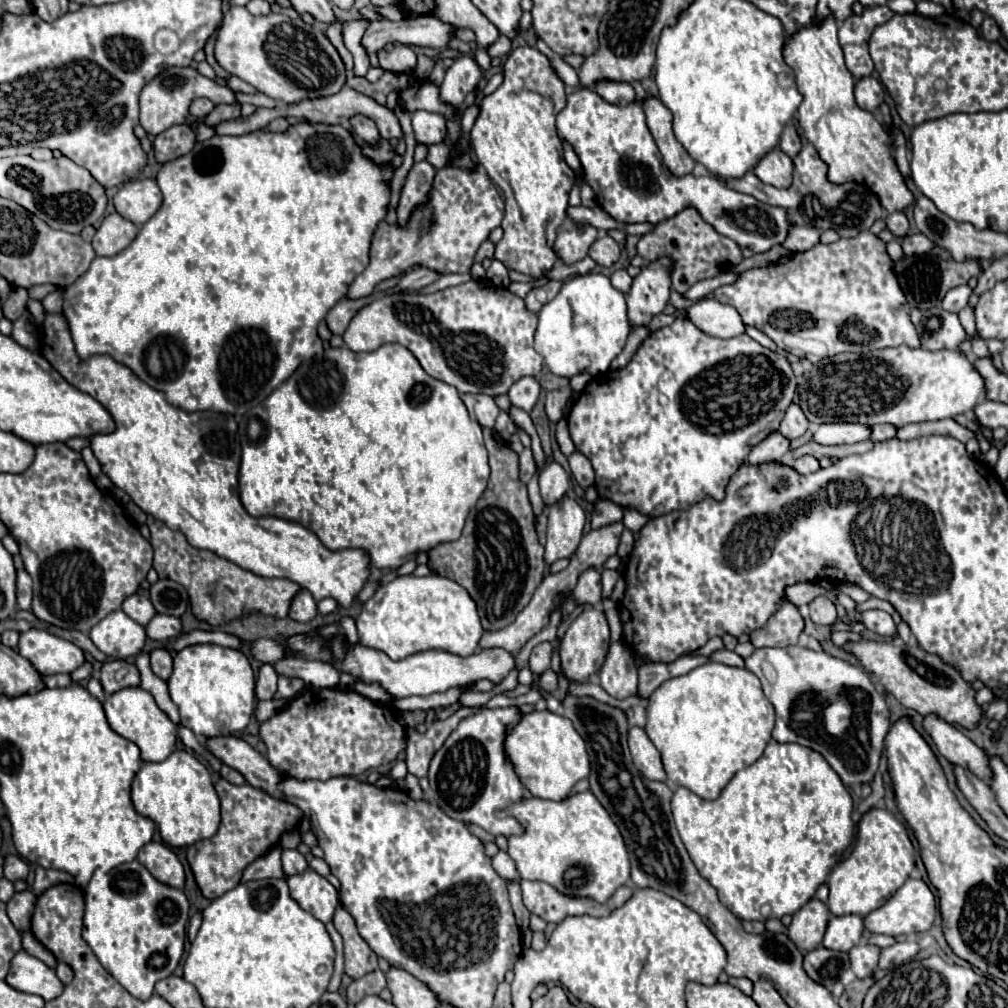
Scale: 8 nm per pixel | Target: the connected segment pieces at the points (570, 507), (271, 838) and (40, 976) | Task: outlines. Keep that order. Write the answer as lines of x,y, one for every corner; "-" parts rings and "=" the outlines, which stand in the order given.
565,494
559,502
549,506
549,528
545,544
545,562
551,564
559,558
569,558
583,536
585,512
583,508
=
220,778
215,790
221,800
221,826
213,838
195,842
187,848
187,862
193,870
195,882
201,894
207,900
215,900
235,888
241,882
243,870
271,850
273,844
279,844
281,836
289,830
295,830
299,820
303,818
303,810
295,808
295,804
273,798
255,786
233,786
231,782
=
23,948
13,956
5,982
19,992
37,994
43,1000
53,1000
63,992
63,984
57,978
55,970
45,966

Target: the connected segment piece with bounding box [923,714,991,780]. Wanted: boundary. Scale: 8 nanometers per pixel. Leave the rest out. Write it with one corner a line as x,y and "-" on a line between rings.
935,714
923,716
923,728
935,742
937,750
953,764
959,764
963,768
969,768
975,776
989,780
991,768
987,764
987,756
983,750
969,740
961,730
957,730
953,724
941,720

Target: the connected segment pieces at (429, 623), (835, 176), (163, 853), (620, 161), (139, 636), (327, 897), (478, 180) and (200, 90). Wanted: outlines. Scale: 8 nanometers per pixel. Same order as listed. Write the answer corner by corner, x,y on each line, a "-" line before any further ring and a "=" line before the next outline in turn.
413,574
397,576
389,584
379,586
357,616
357,632
361,644
385,652
391,660
403,660
423,650
445,650
467,658
475,654
483,636
477,606
469,592
437,574
423,578
=
829,16
823,26
815,24
811,28
803,28
793,38
787,38
783,54
785,62
795,72
797,90
803,96
797,110
799,126
803,136
817,148
819,158
827,164
827,178
831,184
847,184
847,180
867,184
867,188
879,196
887,214
905,212
913,206
915,196
897,168
887,130
871,112
861,110
855,104
855,80
851,72
847,72
843,50
839,48
835,18
=
149,842
139,850
137,860
163,884
173,888
185,886
185,872
177,854
163,842
=
591,88
575,90
567,96
567,104
557,116
557,134
573,146
597,204
617,222
659,224
677,216
683,208
695,208
719,234
751,252
767,252
787,236
789,222
783,208
735,192
715,176
673,176
659,158
659,148
645,124
645,112
639,102
621,108
605,102
=
123,610
105,616
91,628
89,636
103,654
121,660
137,656
145,644
145,628
131,620
=
307,868
301,874
287,878
291,898
307,912
311,912
317,920
329,922
337,908
337,892
335,888
317,872
=
451,166
437,170
429,206
417,208
405,228
379,222
371,242
371,262
359,276
355,276
345,298
359,300
371,296
379,282
393,278
417,264
441,274
469,272
479,244
485,242
489,232
501,224
503,212
505,204
499,196
499,190
481,166
475,172
=
171,66
163,70
159,76
155,76
143,90
141,90
141,126
147,130
147,134
161,134
173,124
183,124
189,116
189,104
195,98
213,98
215,104
231,104
235,102
235,96
229,88
215,84
213,80
201,76
195,68
179,68

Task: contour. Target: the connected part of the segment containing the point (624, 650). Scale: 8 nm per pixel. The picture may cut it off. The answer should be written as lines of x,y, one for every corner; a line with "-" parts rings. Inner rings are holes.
613,642
599,672
601,686
617,700
625,700
637,692
637,666
633,652
625,642

